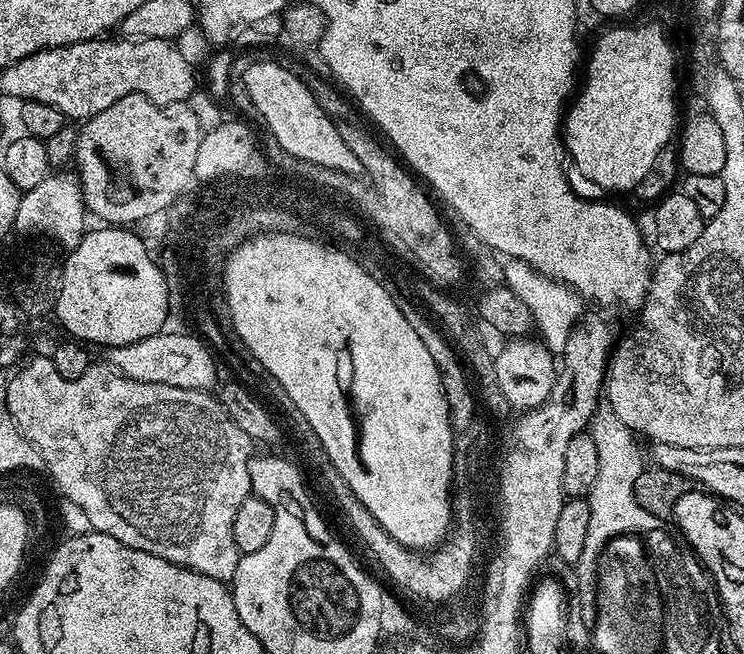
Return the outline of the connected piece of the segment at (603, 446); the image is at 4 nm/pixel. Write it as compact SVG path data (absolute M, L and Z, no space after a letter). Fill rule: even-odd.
M602 406L592 417L590 431L594 443L598 445L598 478L594 482L592 491L586 499L590 506L590 526L586 528L586 546L582 546L582 554L574 565L574 584L580 594L580 608L582 620L585 625L592 616L592 590L586 584L586 570L594 568L594 558L602 546L602 542L618 542L620 534L636 532L658 532L670 530L665 521L659 520L650 510L642 510L634 498L634 482L643 474L646 460L640 457L640 448L636 445L637 437L631 428L625 426L622 418L614 414L612 408ZM636 439L636 440L635 440Z

